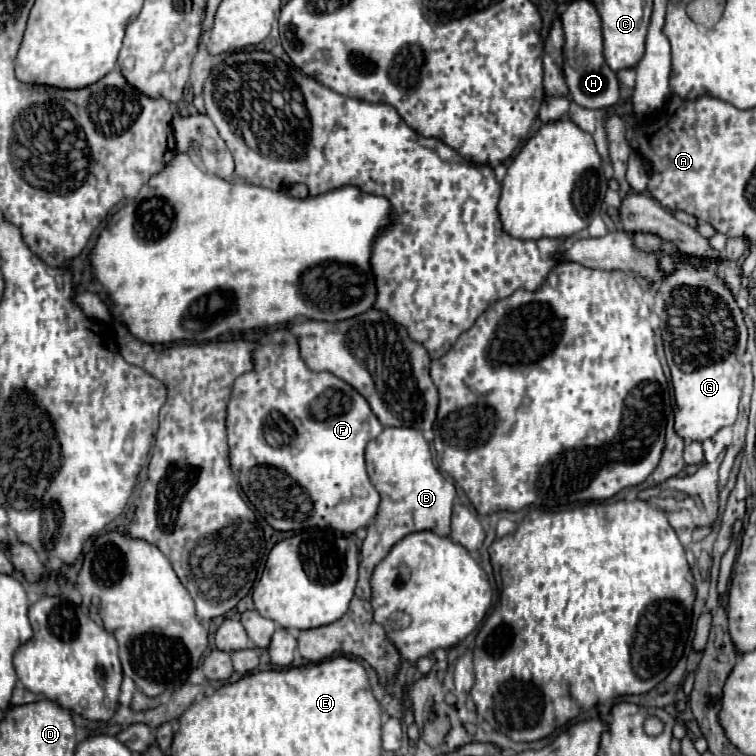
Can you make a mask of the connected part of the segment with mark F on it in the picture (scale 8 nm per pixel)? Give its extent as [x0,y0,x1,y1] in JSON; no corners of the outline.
[226,328,382,534]

